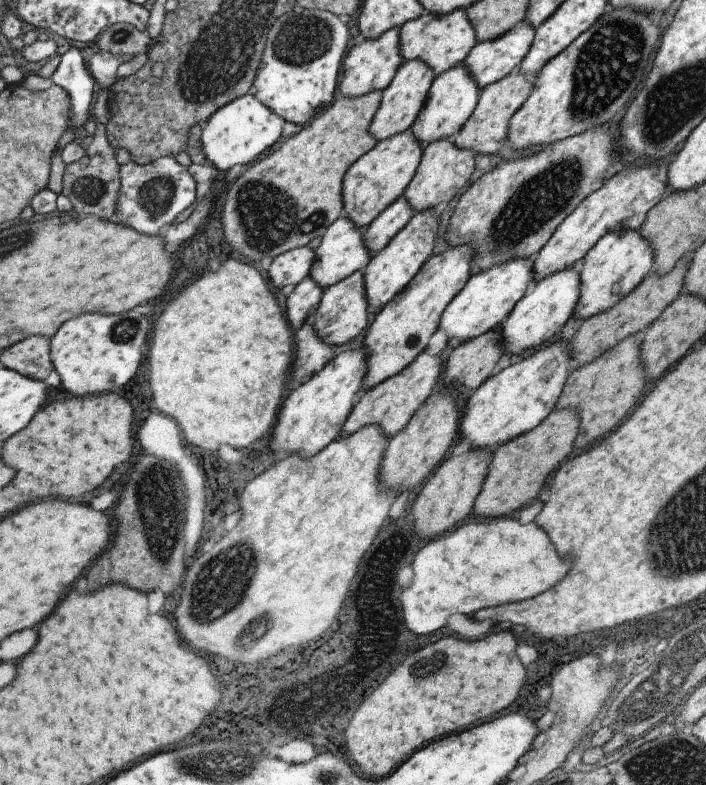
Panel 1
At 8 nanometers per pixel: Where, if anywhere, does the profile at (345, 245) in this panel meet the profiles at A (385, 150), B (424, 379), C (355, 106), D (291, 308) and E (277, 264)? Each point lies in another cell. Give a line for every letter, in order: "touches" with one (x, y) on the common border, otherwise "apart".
A: touches (352, 223)
B: apart
C: touches (329, 224)
D: touches (314, 282)
E: touches (310, 263)

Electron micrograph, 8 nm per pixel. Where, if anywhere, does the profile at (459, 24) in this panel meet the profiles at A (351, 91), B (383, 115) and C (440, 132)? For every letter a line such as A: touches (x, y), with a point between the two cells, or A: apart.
A: touches (397, 45)
B: touches (423, 62)
C: touches (446, 69)

